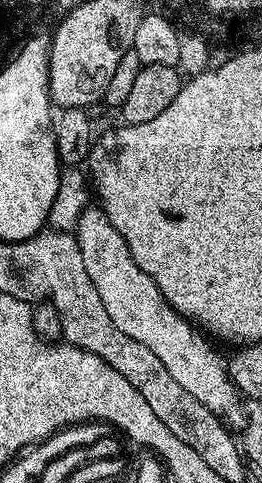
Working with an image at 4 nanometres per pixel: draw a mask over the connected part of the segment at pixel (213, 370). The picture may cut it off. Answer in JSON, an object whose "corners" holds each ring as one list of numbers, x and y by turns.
{"corners":[[88,206,84,209,73,233,76,246,79,247,78,263,85,266,85,274,89,274,89,282,93,282,109,318,113,318,113,326,117,326,117,330,121,330,121,334,125,334,133,342,137,342,143,348,148,348,157,358,157,362,161,362,161,366,169,374,169,378,173,378,173,382,177,382,177,386,181,386,181,390,185,390,190,399,201,402,201,406,205,406,213,415,220,418,235,416,238,412,240,415,239,400,241,400,241,396,234,381,228,376,228,365,223,360,219,361,218,354,207,345,207,340,201,333,194,332,194,330,199,330,193,327,192,321,188,320,186,316,182,316,165,298,165,294,161,294,155,279,149,274,145,274,145,270,141,270,141,266,137,266,125,238,121,238,121,234,117,234,117,230,109,222,102,207]]}

